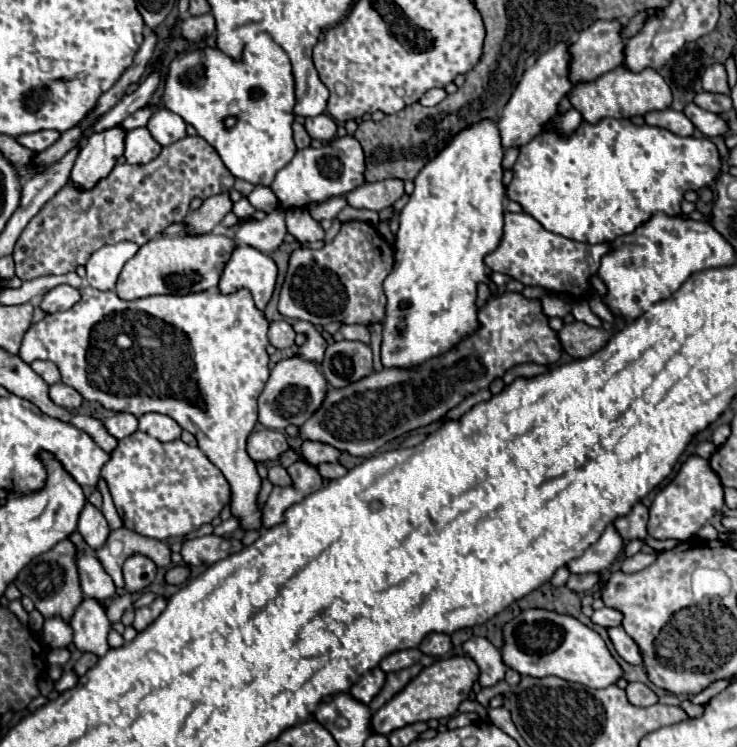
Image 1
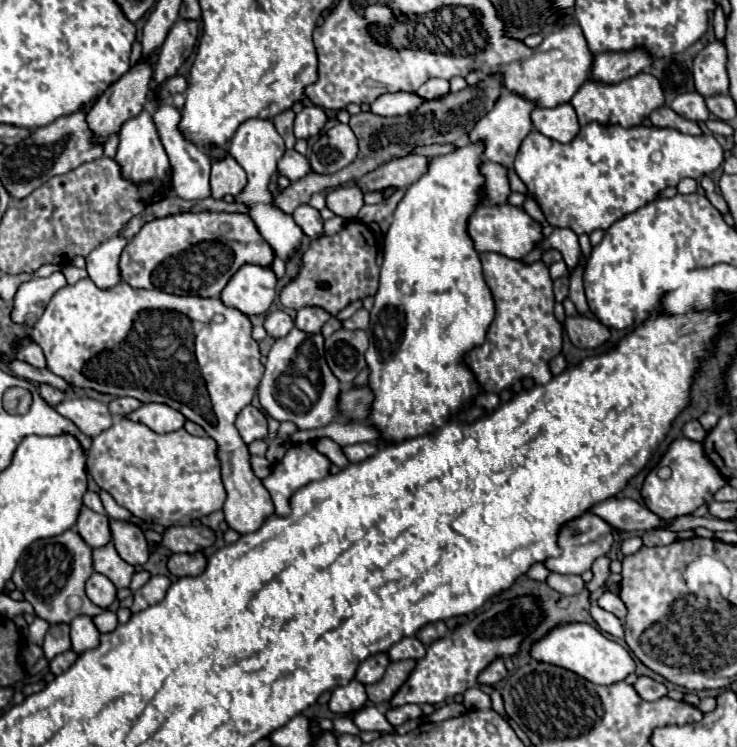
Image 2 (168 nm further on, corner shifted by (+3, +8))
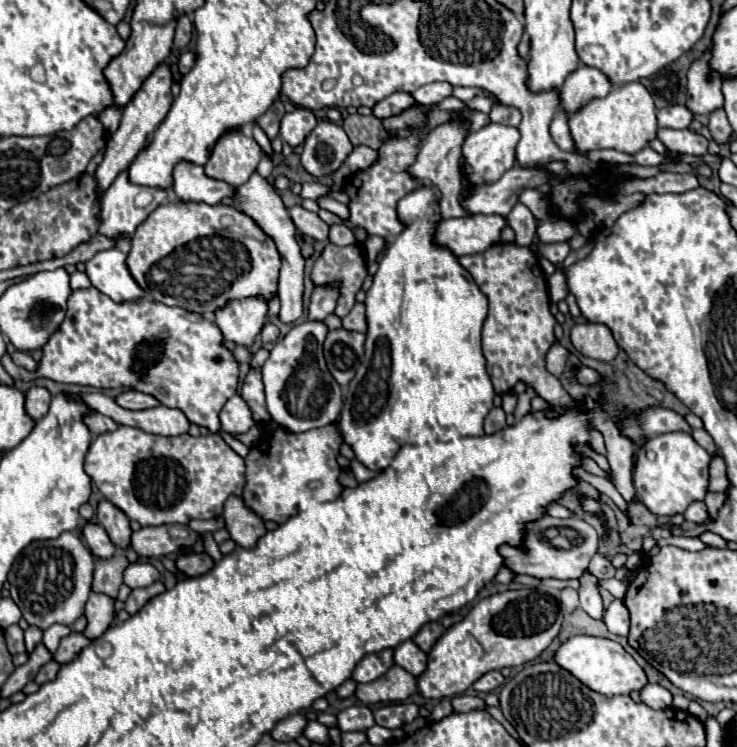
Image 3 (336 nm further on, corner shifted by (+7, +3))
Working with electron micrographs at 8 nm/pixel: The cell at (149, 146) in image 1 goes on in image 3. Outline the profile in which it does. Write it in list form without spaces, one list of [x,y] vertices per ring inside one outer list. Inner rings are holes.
[[[128,171],[120,173],[116,177],[116,181],[108,187],[108,191],[102,197],[100,203],[100,225],[98,225],[98,233],[102,233],[108,239],[114,239],[116,243],[132,237],[134,229],[152,213],[152,209],[156,209],[156,205],[160,205],[166,199],[166,191],[164,189],[150,189],[150,187],[140,187],[128,181]]]

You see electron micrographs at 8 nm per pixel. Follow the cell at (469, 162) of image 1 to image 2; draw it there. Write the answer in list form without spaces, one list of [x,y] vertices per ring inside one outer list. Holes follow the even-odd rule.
[[[468,142],[466,146],[458,146],[456,150],[452,150],[450,154],[444,156],[434,156],[428,162],[428,170],[414,182],[408,186],[404,198],[398,202],[394,216],[392,216],[392,224],[386,232],[386,242],[384,242],[384,262],[380,268],[380,288],[378,294],[374,296],[374,306],[370,310],[370,348],[366,352],[366,362],[370,368],[370,388],[372,392],[376,392],[376,412],[372,412],[372,422],[376,424],[376,428],[380,430],[384,440],[392,440],[392,442],[400,442],[412,436],[426,436],[428,432],[436,430],[438,426],[442,426],[446,422],[446,418],[454,412],[458,412],[462,406],[468,406],[476,394],[482,392],[482,388],[476,384],[476,380],[472,380],[472,372],[468,372],[468,368],[460,368],[460,356],[464,356],[464,352],[468,352],[468,348],[474,348],[476,344],[484,342],[484,336],[494,320],[494,304],[492,304],[492,296],[488,296],[488,286],[484,284],[484,276],[480,272],[480,258],[478,252],[474,248],[474,242],[468,234],[468,220],[472,216],[472,212],[484,202],[486,194],[486,178],[482,176],[482,158],[484,158],[484,142]]]

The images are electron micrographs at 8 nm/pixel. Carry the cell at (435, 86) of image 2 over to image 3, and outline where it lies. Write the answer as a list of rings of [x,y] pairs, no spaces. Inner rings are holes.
[[[442,81],[442,83],[428,83],[428,85],[422,85],[420,89],[416,89],[412,93],[414,97],[414,107],[410,109],[404,109],[400,111],[398,115],[392,115],[392,117],[386,117],[382,119],[382,125],[388,133],[388,139],[380,145],[378,149],[378,159],[364,171],[358,171],[354,175],[350,175],[342,187],[342,191],[350,197],[350,203],[348,203],[348,209],[350,209],[350,215],[348,219],[340,219],[338,215],[326,211],[326,209],[320,209],[318,215],[324,223],[328,225],[334,225],[334,223],[342,223],[350,229],[364,229],[368,235],[380,235],[384,239],[394,239],[398,237],[402,231],[404,231],[404,223],[398,219],[398,213],[396,213],[396,203],[408,195],[410,191],[418,189],[422,183],[418,179],[414,179],[410,173],[408,173],[408,167],[416,161],[416,155],[418,155],[418,149],[420,149],[420,143],[424,139],[424,131],[426,131],[426,113],[432,105],[438,105],[442,99],[450,97],[452,95],[452,85]]]

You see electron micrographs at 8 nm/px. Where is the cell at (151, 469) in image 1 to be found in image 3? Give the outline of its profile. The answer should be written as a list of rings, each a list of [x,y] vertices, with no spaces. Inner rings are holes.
[[[120,425],[112,433],[98,435],[86,455],[84,471],[96,483],[100,493],[120,507],[130,519],[144,525],[164,525],[164,523],[182,523],[188,525],[190,519],[214,519],[222,515],[224,503],[230,495],[240,497],[246,485],[244,475],[244,459],[226,445],[220,435],[206,435],[206,437],[192,437],[192,435],[178,435],[178,437],[164,437],[144,433],[142,429],[132,429]]]

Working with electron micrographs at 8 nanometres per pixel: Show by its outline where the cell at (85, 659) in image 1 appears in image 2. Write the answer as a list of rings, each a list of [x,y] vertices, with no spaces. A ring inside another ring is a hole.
[[[66,650],[66,652],[58,654],[54,660],[50,660],[50,670],[58,676],[58,674],[66,672],[66,670],[78,660],[78,656],[80,656],[80,654],[76,654],[74,650]]]

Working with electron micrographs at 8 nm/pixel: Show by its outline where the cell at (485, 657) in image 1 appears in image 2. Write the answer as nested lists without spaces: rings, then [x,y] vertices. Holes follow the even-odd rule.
[[[496,658],[492,664],[488,664],[488,666],[480,672],[478,682],[480,682],[480,684],[494,686],[494,684],[498,684],[504,676],[506,676],[506,666],[504,666],[502,658]]]

